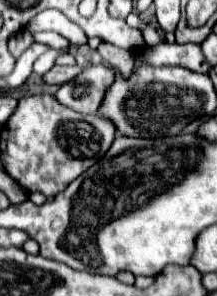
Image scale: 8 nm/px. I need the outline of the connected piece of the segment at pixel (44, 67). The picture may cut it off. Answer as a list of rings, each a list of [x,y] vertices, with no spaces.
[[[50,49],[48,53],[40,55],[40,57],[36,59],[36,63],[34,63],[34,73],[44,75],[46,71],[50,71],[50,69],[54,67],[54,61],[56,61],[60,55],[62,55],[62,51],[59,51],[58,49]]]

